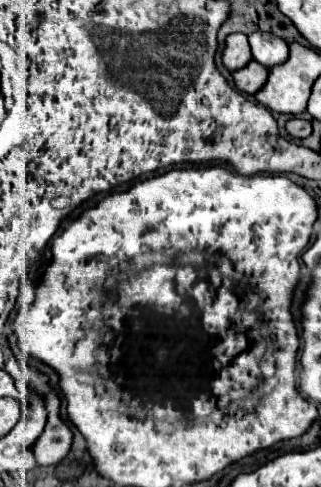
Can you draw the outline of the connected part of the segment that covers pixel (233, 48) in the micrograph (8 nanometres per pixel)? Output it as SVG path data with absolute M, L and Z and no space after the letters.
M229 34L225 40L225 48L223 48L223 66L233 72L241 66L247 66L247 62L251 62L251 50L249 50L249 42L245 34Z

